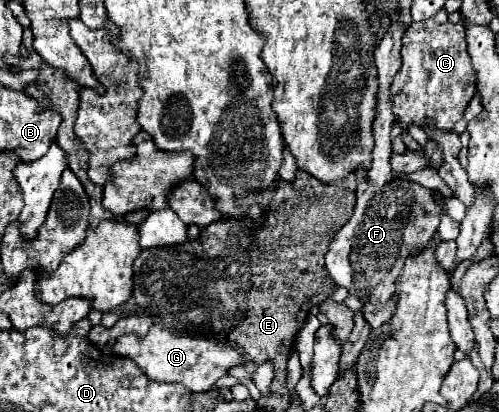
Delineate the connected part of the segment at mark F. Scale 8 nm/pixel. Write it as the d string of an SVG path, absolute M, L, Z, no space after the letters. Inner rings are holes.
M407 177L391 179L385 185L375 185L371 181L359 181L357 191L355 191L355 195L357 195L355 211L353 211L351 219L341 227L341 231L337 231L337 235L333 237L333 241L329 245L329 251L325 255L325 267L327 267L333 283L337 283L341 287L349 287L349 293L375 293L369 299L373 303L387 301L395 293L395 281L405 265L405 259L409 255L417 255L433 239L433 231L437 231L437 227L439 227L439 215L447 213L455 221L461 221L465 217L465 205L457 197L447 199L445 205L439 207L435 203L435 193L437 191L427 189Z

